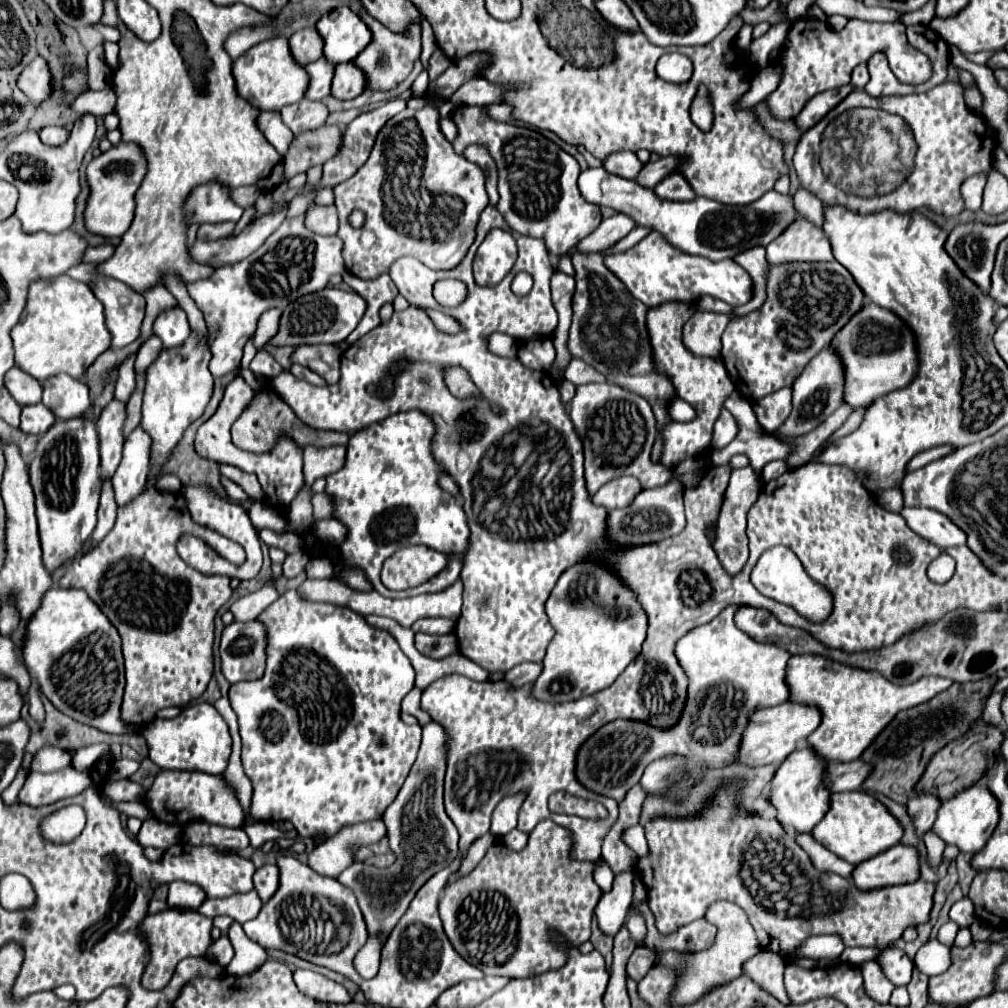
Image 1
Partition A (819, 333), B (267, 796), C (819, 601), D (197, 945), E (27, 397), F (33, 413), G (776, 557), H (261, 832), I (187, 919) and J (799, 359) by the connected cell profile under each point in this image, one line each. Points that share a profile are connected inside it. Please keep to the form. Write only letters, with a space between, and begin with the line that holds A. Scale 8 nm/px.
A J
B
C G
D I
E
F
H

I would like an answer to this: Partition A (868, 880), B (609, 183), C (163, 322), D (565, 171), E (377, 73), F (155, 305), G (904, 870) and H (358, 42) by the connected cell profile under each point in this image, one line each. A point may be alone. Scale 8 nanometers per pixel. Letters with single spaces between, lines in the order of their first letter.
A G
B
C
D
E
F
H

